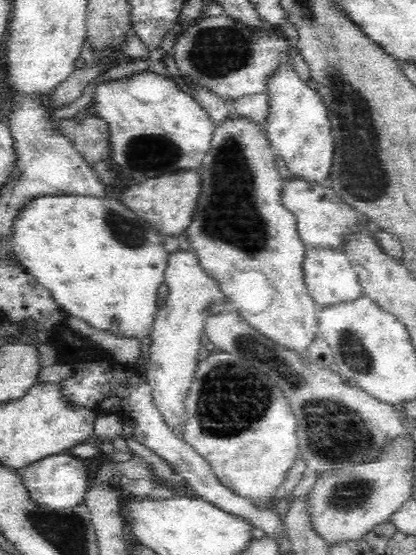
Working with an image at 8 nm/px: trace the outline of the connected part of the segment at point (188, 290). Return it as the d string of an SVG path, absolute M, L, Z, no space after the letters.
M189 250L170 253L164 277L169 294L152 326L149 367L144 376L151 385L154 401L165 419L165 424L180 440L184 440L184 428L189 422L186 398L199 362L197 352L202 346L201 334L204 332L206 318L223 311L221 306L224 297L217 288L217 281L199 268L197 259Z

